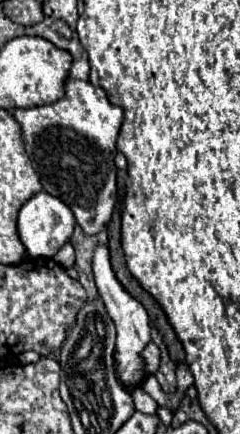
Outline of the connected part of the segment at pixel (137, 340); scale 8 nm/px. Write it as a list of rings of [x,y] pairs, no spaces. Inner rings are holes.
[[[100,244],[94,248],[94,258],[92,258],[92,272],[94,272],[94,282],[98,288],[98,294],[102,298],[102,302],[106,304],[106,310],[110,314],[110,318],[116,324],[116,332],[118,332],[118,340],[116,340],[116,372],[120,376],[120,380],[124,384],[138,384],[144,380],[146,372],[144,372],[144,360],[140,358],[140,352],[144,350],[144,346],[150,342],[150,326],[148,326],[148,314],[144,310],[144,306],[132,298],[124,286],[118,282],[112,266],[110,266],[110,254],[108,254],[108,246]]]

